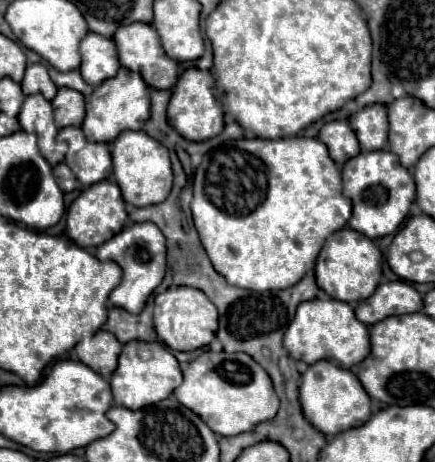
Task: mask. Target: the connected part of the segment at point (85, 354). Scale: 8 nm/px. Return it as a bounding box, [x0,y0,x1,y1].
[75,331,121,379]

